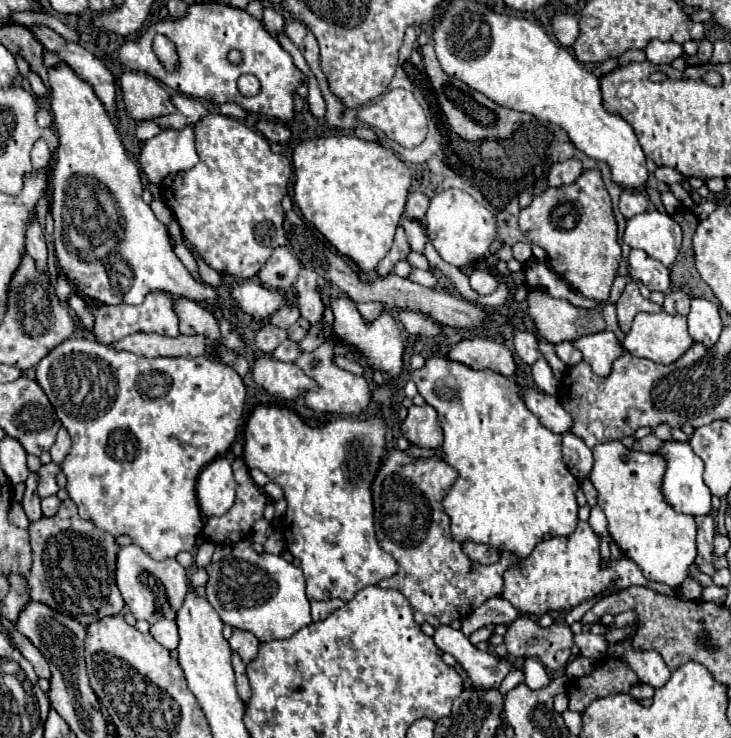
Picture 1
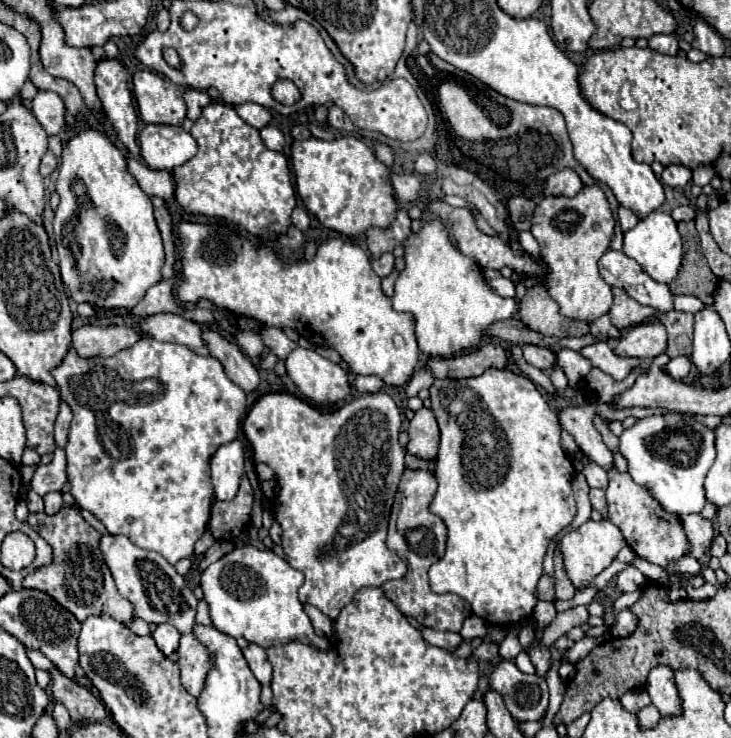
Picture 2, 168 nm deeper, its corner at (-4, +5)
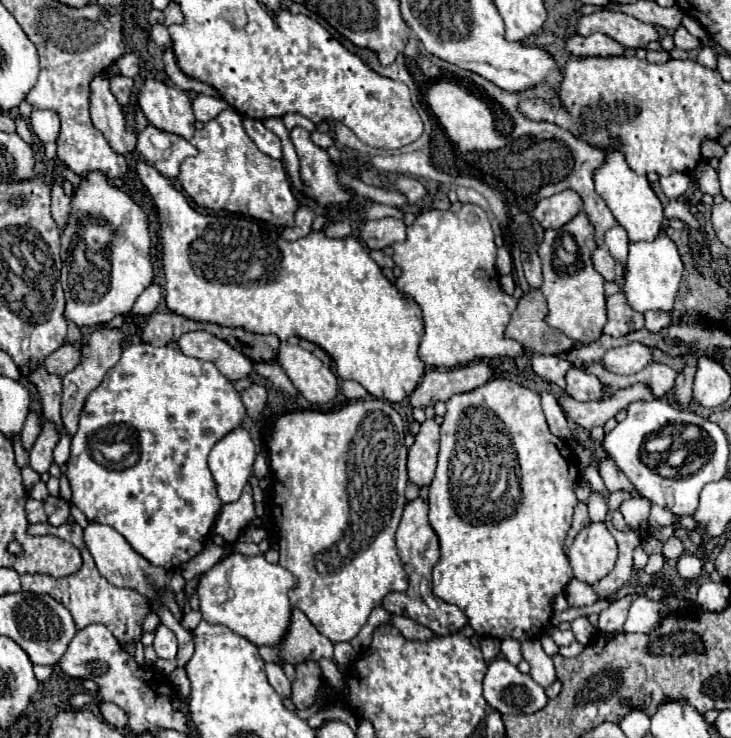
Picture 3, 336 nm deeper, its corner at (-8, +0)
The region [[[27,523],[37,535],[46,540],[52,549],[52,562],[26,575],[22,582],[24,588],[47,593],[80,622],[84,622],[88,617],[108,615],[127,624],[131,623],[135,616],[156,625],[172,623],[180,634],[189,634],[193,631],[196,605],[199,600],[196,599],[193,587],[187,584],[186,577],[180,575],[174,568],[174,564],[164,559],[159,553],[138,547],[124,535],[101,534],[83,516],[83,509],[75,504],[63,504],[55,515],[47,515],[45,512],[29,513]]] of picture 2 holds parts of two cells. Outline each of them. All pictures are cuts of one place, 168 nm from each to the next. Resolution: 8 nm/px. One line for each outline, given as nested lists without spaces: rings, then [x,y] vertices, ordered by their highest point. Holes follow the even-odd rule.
[[[63,504],[55,515],[29,513],[27,523],[52,549],[52,562],[26,575],[22,582],[24,588],[47,593],[80,622],[88,617],[108,615],[124,624],[131,623],[135,616],[134,607],[116,588],[114,577],[99,549],[103,534],[86,520],[83,509],[75,504]]]
[[[103,535],[99,549],[110,568],[120,595],[132,603],[135,617],[156,625],[172,623],[180,634],[189,634],[193,631],[199,600],[196,599],[193,587],[187,584],[186,577],[176,571],[174,564],[155,551],[138,547],[124,535]]]

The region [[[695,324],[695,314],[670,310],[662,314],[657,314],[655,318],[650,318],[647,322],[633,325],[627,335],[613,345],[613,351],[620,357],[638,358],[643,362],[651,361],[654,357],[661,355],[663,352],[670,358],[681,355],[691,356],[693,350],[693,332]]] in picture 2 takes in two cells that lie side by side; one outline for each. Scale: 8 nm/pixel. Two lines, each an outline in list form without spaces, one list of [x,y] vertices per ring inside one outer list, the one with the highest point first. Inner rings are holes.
[[[672,309],[657,314],[656,317],[667,329],[668,345],[665,353],[670,358],[681,355],[690,357],[693,350],[695,314]]]
[[[650,318],[647,322],[633,325],[627,335],[613,345],[613,351],[620,357],[638,358],[643,362],[666,352],[668,333],[662,321]]]

